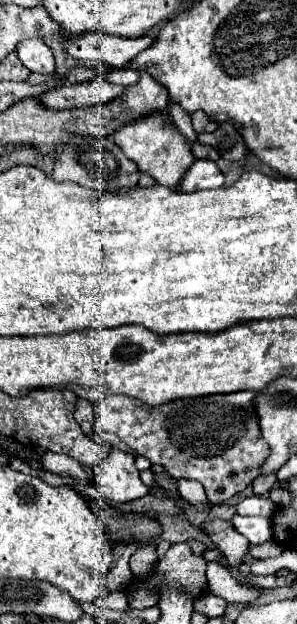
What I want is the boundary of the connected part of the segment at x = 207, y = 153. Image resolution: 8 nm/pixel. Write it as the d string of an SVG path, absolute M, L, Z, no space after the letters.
M198 141L192 143L192 153L194 153L196 159L212 159L212 161L216 161L220 157L214 147L204 145L204 143L198 143Z

